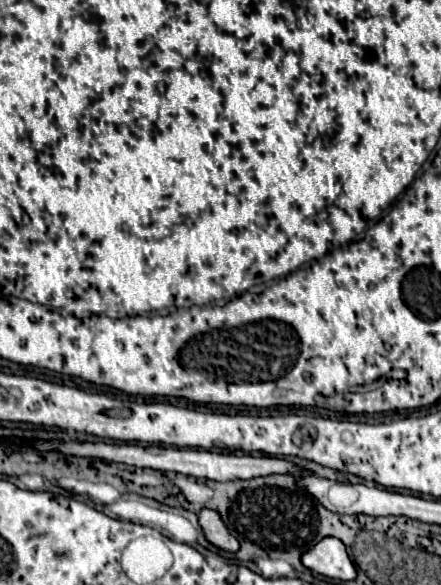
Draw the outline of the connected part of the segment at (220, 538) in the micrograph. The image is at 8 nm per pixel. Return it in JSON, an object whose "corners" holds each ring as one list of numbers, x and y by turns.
{"corners":[[202,509,198,513,198,521,200,521,200,527,204,531,204,537,212,545,216,545,218,549,230,551,230,553,238,551,238,541,228,533,228,529,224,529,224,523,220,521,220,517,216,517,216,511]]}

